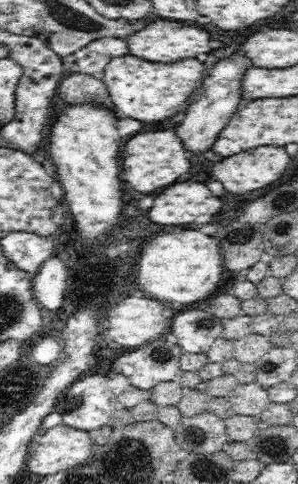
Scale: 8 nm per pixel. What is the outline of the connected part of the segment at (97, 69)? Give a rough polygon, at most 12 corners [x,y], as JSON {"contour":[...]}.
{"contour":[[103,37],[61,58],[70,74],[101,76],[125,39]]}

